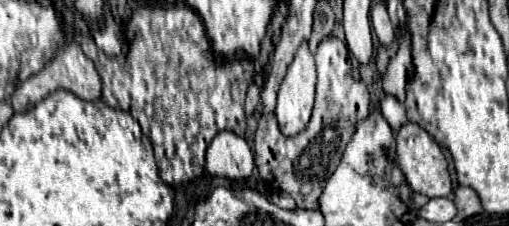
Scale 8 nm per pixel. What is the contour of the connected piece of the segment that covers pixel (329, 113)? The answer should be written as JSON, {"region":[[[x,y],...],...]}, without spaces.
{"region":[[[335,37],[319,43],[317,61],[317,97],[309,125],[295,137],[285,137],[273,113],[259,119],[255,131],[255,165],[261,177],[273,187],[289,193],[299,209],[317,209],[321,189],[341,161],[343,149],[349,143],[359,119],[369,115],[369,93],[363,81],[355,81],[347,45]]]}

